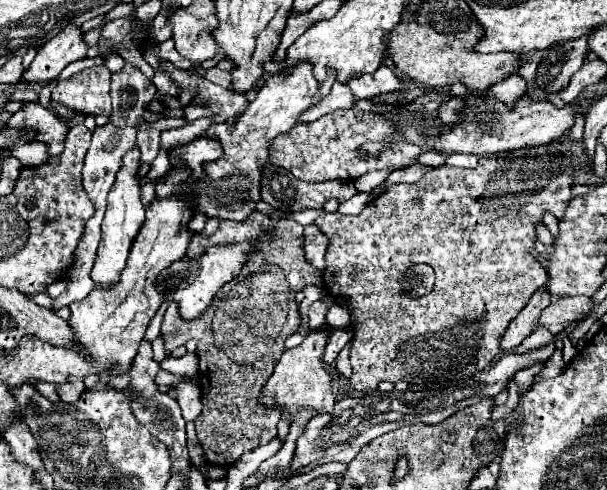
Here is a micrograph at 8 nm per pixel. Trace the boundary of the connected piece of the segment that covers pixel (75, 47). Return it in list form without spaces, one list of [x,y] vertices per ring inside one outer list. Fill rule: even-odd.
[[[70,25],[58,37],[50,39],[42,45],[36,59],[30,63],[30,67],[22,73],[22,83],[46,83],[62,73],[62,69],[68,63],[74,63],[78,59],[86,57],[86,43],[84,33],[80,27]]]

